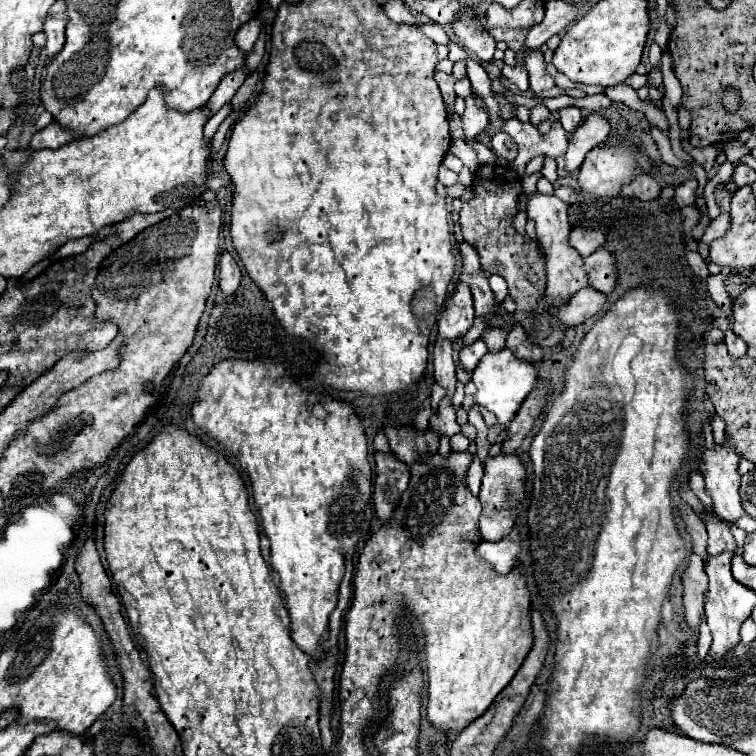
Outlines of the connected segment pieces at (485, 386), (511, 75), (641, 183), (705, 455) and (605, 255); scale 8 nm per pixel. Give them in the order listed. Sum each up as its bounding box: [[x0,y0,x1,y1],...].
[[472,348,538,426],[502,52,530,90],[622,174,662,200],[698,440,744,522],[584,248,618,294]]

